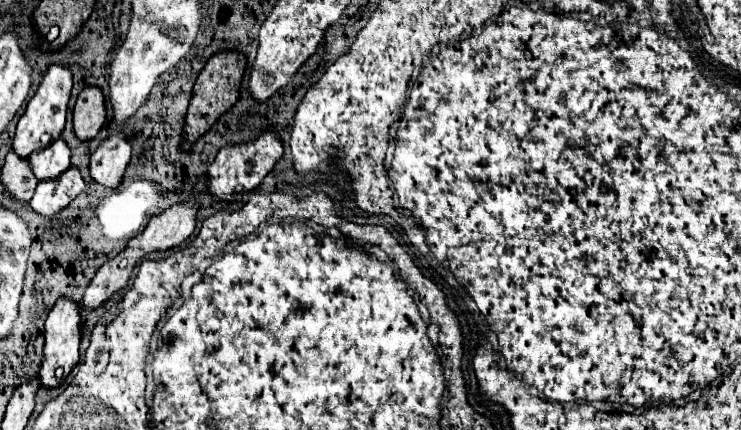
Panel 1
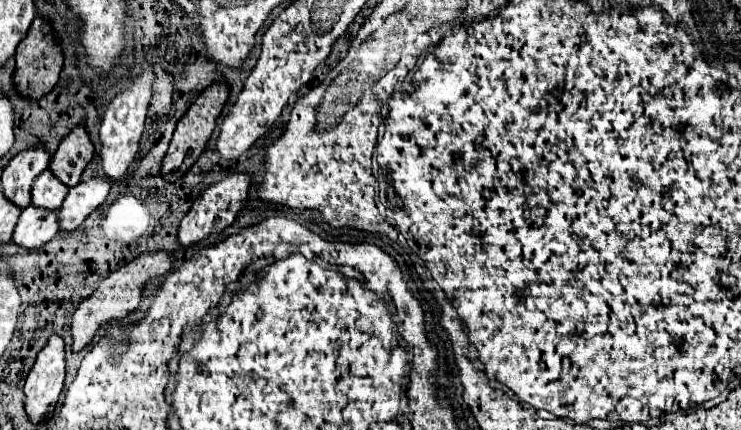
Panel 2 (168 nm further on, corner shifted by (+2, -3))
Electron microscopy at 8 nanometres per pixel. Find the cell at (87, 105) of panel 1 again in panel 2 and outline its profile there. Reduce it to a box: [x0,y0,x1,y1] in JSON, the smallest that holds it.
[50,125,94,187]

